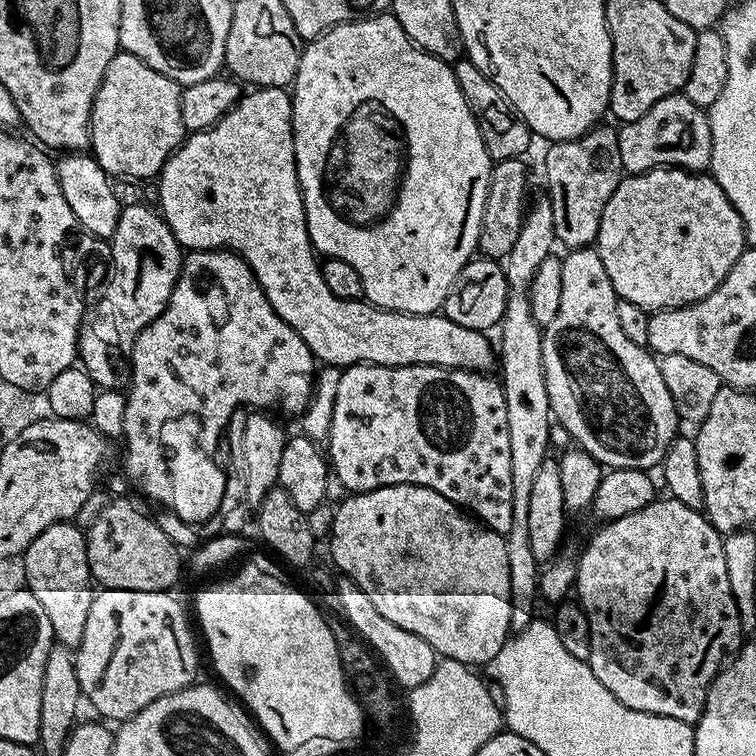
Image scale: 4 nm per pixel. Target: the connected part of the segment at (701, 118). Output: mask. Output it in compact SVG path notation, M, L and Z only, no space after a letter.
M682 94L654 102L642 118L618 128L618 154L622 154L625 173L649 172L652 168L684 168L704 172L712 166L712 135L707 111Z

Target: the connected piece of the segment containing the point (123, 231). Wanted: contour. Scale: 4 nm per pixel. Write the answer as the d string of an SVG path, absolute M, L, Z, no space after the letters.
M142 202L127 203L121 209L110 245L110 270L104 288L105 307L103 313L87 313L81 325L77 348L83 369L101 389L122 388L130 374L127 367L120 367L114 360L108 364L104 359L104 348L131 349L138 334L168 305L184 257L184 250L174 238L163 215Z

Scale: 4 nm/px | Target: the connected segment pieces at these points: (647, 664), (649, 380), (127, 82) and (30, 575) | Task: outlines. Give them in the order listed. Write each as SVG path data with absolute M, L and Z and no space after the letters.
M657 498L647 504L642 510L634 514L626 514L617 520L609 520L599 525L601 528L588 540L584 553L579 553L576 566L575 595L578 603L584 609L586 618L590 622L590 658L588 664L594 670L594 678L618 698L626 706L639 712L658 714L666 718L678 718L678 722L695 725L704 713L706 698L710 686L716 681L716 676L724 667L726 661L739 649L742 643L742 625L738 606L734 602L734 594L730 594L730 582L726 575L726 550L724 536L711 524L703 511L682 506L682 502L671 498Z
M595 247L577 248L569 251L563 257L560 269L562 270L562 302L558 302L558 314L554 314L554 322L550 322L543 329L544 341L542 342L542 362L546 374L546 394L550 398L552 415L555 423L565 428L569 437L579 447L585 448L587 452L601 464L605 469L614 468L642 468L645 470L659 469L664 463L666 450L672 445L678 435L678 417L674 398L670 398L670 390L666 390L666 382L662 382L662 370L660 369L657 357L643 344L630 342L626 334L622 334L622 326L618 323L616 313L617 295L610 278L606 274L606 266L602 266L602 258L596 253Z
M123 50L106 66L102 86L92 104L91 155L108 175L129 176L137 182L159 177L164 163L176 153L186 129L182 122L181 85L158 74L146 62Z
M72 522L50 526L42 530L42 534L34 538L34 542L30 542L30 546L22 553L22 559L25 566L26 587L32 591L34 598L38 598L38 603L46 610L50 618L53 641L75 650L82 642L82 634L86 631L86 617L90 614L90 602L94 595L94 581L91 568L87 564L85 529Z

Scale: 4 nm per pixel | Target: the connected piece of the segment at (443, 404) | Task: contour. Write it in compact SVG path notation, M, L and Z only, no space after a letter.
M353 364L340 374L326 455L335 479L340 480L349 493L369 492L391 484L422 486L442 494L442 498L454 502L485 528L507 534L514 518L509 427L504 385L495 375L425 364L401 368Z

